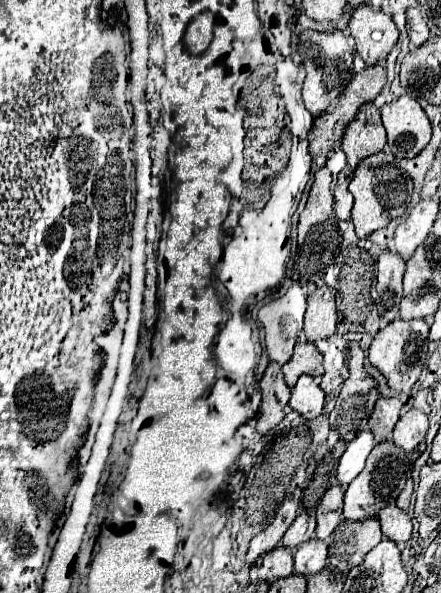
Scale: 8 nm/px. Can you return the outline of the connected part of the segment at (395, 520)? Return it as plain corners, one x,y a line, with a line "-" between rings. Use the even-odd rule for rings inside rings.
390,503
388,507
384,507
378,513
378,519
380,519
380,525
382,525
382,533
388,539
396,541
398,545
402,545
410,539
412,521
410,521
408,513
404,509
400,509
396,503

